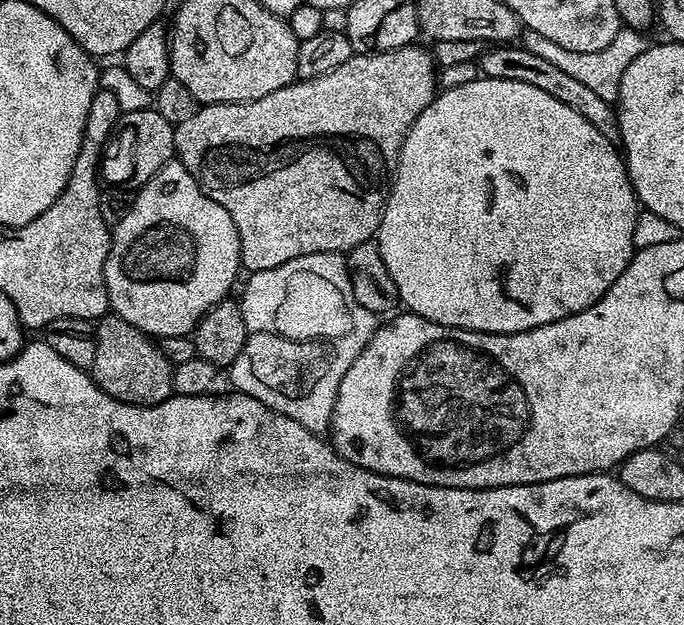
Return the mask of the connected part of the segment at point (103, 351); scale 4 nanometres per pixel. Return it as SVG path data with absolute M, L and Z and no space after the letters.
M108 314L95 325L96 349L94 350L94 366L90 375L97 386L110 398L123 404L160 404L173 395L172 370L173 361L168 361L168 356L159 348L157 341L149 337L148 333L138 330L121 316Z

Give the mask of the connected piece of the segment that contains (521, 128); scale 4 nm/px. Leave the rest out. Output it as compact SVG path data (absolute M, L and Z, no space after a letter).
M478 78L474 82L466 82L466 86L443 89L436 99L426 106L426 110L422 110L422 114L418 114L418 118L410 126L404 139L404 145L400 148L400 160L396 164L392 187L388 190L388 200L384 203L384 213L380 215L380 231L376 233L374 240L380 245L382 262L386 262L386 270L390 270L390 278L394 278L394 286L398 286L400 304L407 311L426 318L430 322L438 322L442 326L509 336L515 332L525 332L538 326L546 326L550 322L561 320L570 314L578 314L582 310L594 306L594 302L601 300L606 294L606 290L610 290L610 286L614 286L614 282L618 282L622 270L626 270L626 266L632 260L634 255L634 222L640 211L642 208L637 201L636 192L632 188L632 180L628 177L628 166L624 163L621 149L613 141L607 140L602 134L598 134L596 127L586 118L582 118L582 114L578 114L578 110L570 110L570 106L566 106L566 102L558 102L558 98L550 98L550 94L546 94L546 90L538 90L538 86L530 86L530 82Z

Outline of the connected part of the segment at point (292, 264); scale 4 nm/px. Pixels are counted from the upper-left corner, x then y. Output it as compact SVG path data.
M319 252L282 262L274 270L262 270L247 277L244 297L238 303L248 337L244 352L230 366L230 384L237 393L258 398L270 410L294 418L306 430L317 434L329 431L336 391L354 358L365 348L378 327L377 317L354 298L348 277L348 261L338 252Z

